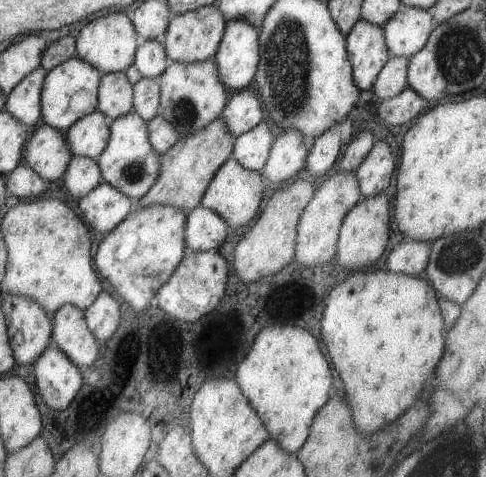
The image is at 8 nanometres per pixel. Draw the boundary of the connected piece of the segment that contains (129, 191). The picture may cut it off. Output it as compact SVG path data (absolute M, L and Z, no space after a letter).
M134 111L109 121L110 140L107 148L97 158L102 181L123 192L127 197L141 199L157 182L161 172L161 158L149 142L148 124Z

